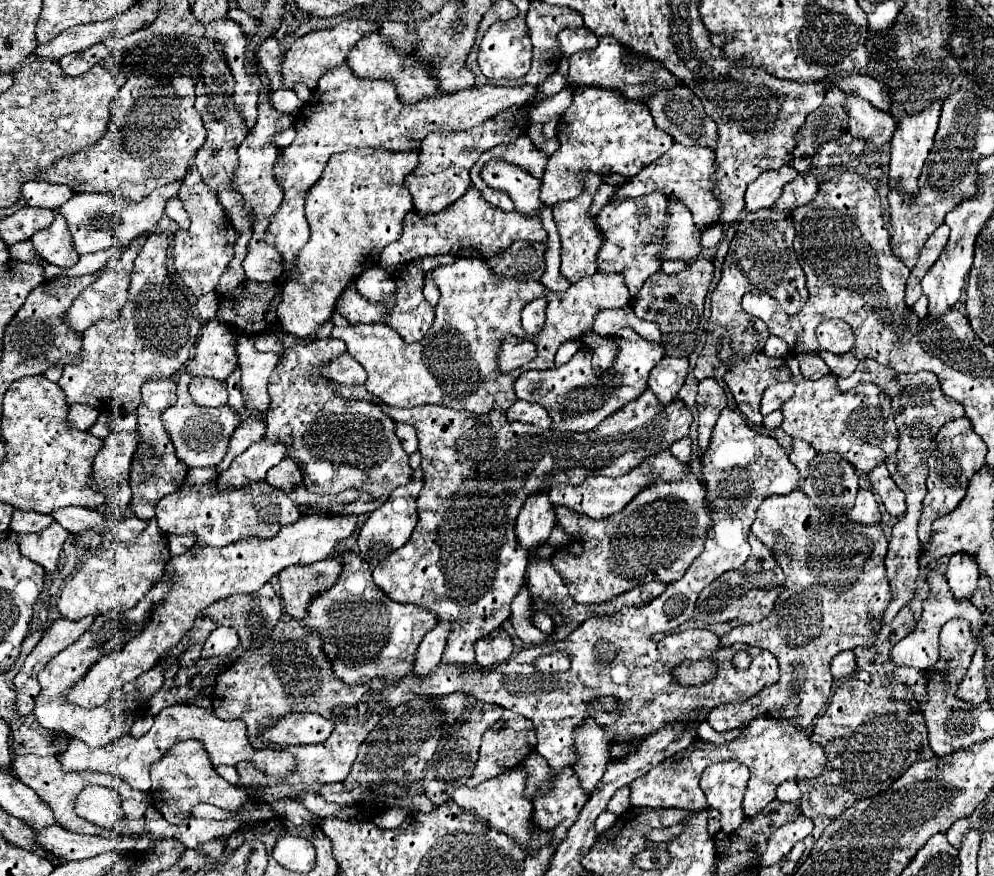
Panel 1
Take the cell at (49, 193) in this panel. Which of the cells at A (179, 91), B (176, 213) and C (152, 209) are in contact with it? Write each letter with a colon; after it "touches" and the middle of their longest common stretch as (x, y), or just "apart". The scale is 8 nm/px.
A: touches (55, 183)
B: apart
C: touches (65, 202)

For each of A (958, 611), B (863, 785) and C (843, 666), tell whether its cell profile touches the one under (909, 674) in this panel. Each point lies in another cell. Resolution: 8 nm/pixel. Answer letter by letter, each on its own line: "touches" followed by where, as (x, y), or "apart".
A: touches (912, 667)
B: touches (910, 688)
C: apart

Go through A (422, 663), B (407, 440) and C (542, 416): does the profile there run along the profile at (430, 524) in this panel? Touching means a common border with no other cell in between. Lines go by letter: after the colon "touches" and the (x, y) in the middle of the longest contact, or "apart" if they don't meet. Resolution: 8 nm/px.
A: touches (446, 635)
B: touches (414, 430)
C: touches (525, 421)

